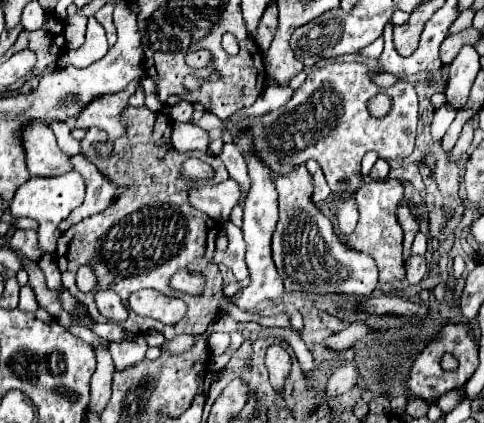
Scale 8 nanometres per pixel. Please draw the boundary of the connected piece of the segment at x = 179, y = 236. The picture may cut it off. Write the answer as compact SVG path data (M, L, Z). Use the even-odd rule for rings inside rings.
M146 106L128 108L122 120L128 124L128 132L124 138L112 142L110 158L104 158L96 150L98 142L108 142L108 134L100 128L88 130L82 140L82 154L112 182L132 182L132 194L126 192L124 198L118 198L104 212L94 214L60 234L56 262L62 272L64 288L70 290L72 296L80 298L74 276L80 266L90 266L98 278L98 288L110 288L122 300L128 300L132 292L142 288L154 288L162 294L168 294L168 280L172 274L178 268L190 266L190 270L204 272L208 284L202 296L182 295L188 304L188 316L176 324L176 330L170 330L170 338L180 334L202 334L210 322L218 318L218 306L226 298L222 292L222 274L218 266L210 262L218 224L188 204L190 182L184 176L178 176L178 164L190 156L172 148L172 120L160 112L148 110Z

